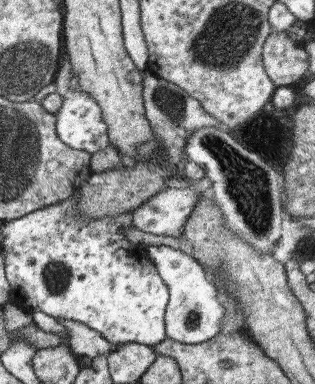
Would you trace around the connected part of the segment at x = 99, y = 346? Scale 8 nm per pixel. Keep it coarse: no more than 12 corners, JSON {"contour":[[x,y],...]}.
{"contour":[[59,317],[70,353],[93,360],[114,348],[83,323]]}

